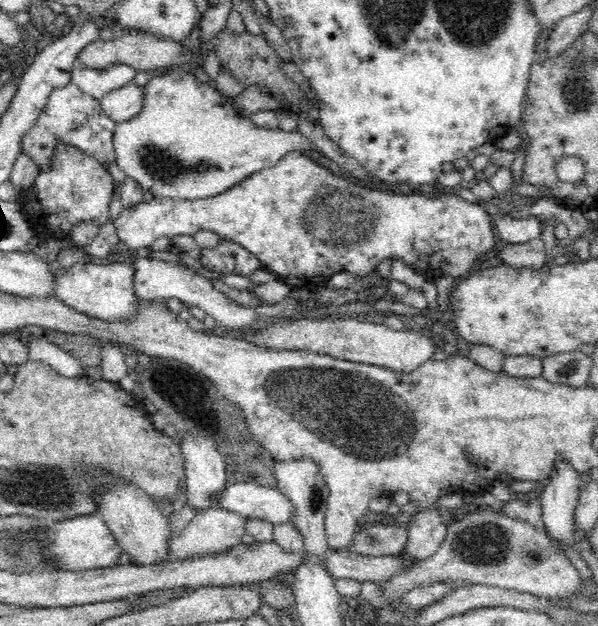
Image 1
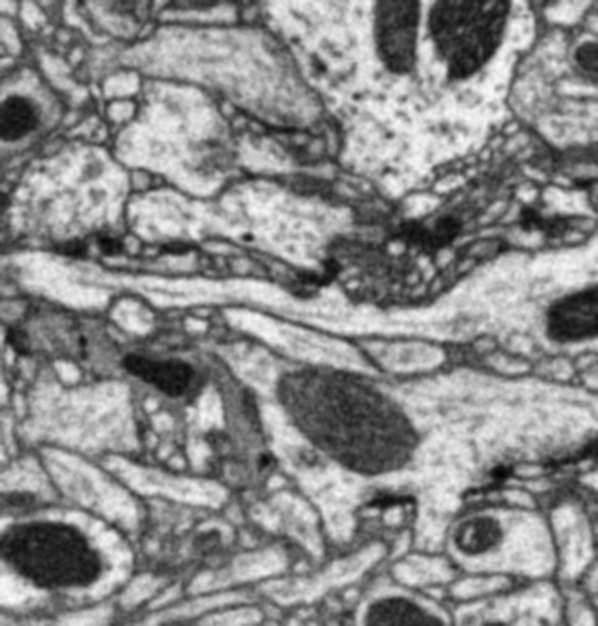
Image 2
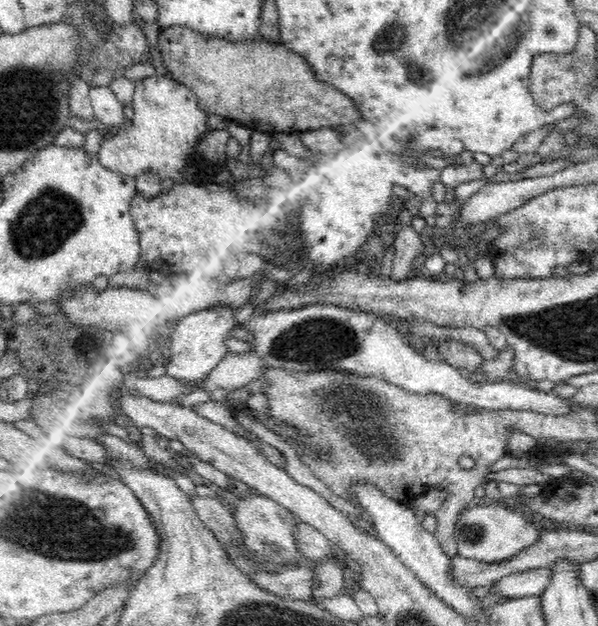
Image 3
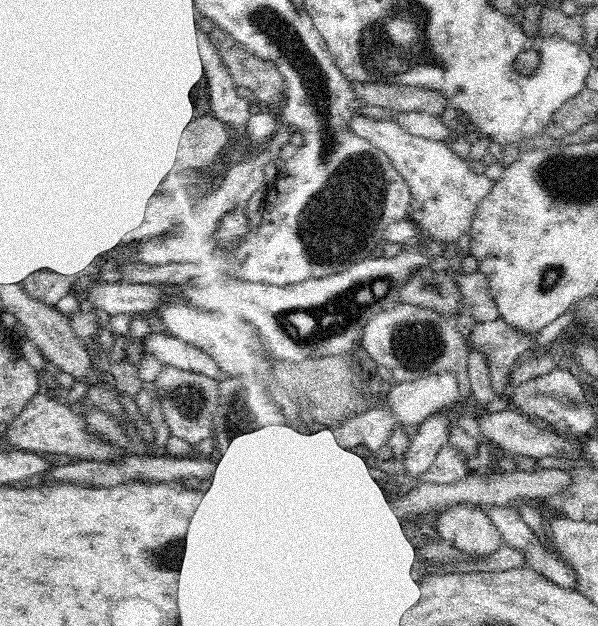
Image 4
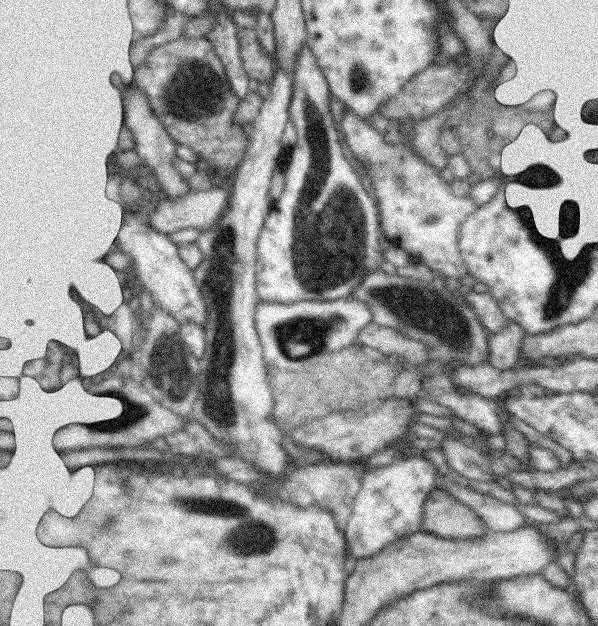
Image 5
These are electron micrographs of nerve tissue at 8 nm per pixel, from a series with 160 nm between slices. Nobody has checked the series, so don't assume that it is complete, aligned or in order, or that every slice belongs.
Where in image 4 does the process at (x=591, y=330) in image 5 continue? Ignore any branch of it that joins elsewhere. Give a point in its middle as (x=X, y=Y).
(x=504, y=344)

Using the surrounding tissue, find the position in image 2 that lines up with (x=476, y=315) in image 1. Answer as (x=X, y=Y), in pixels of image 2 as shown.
(x=476, y=312)

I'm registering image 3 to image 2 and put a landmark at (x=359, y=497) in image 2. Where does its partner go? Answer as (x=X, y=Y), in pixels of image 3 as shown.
(x=375, y=497)

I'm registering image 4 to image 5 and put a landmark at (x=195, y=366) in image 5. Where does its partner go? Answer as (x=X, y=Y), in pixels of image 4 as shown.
(x=221, y=381)

